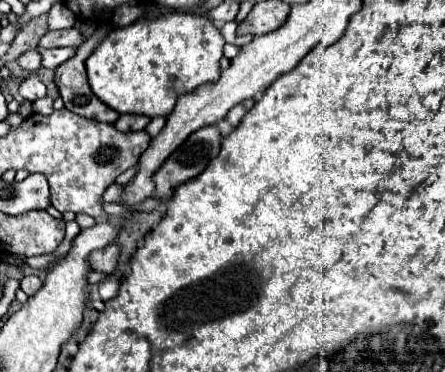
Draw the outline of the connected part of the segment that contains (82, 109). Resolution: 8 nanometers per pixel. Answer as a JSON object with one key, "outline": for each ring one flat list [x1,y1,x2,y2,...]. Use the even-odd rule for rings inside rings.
{"outline":[[107,27,95,29,95,33,77,49,77,55,55,69,55,85,65,101,65,109,89,119,103,121,103,123,115,123,119,113,109,109,105,103,101,103,93,95,91,87,87,85,87,75,85,75,87,57,93,53,99,41,105,39,107,33,109,33]]}

